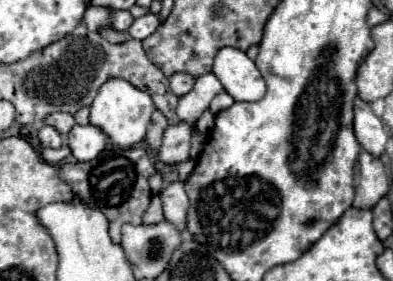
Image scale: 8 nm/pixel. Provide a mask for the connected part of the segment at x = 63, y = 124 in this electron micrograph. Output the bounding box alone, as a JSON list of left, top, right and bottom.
[44,112,76,136]

